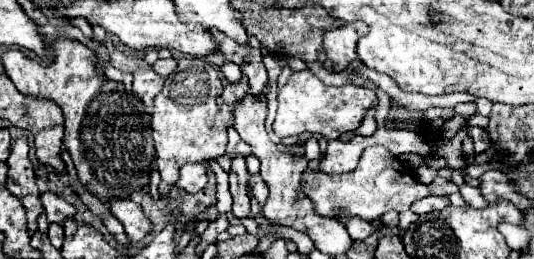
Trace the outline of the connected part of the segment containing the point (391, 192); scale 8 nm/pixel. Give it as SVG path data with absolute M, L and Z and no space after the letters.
M383 146L365 148L359 166L353 172L329 176L323 172L307 170L303 174L303 182L305 182L305 194L311 198L315 212L325 218L335 218L337 212L347 210L351 216L359 216L361 220L369 222L377 220L389 210L405 212L415 200L429 196L427 186L421 184L417 178L413 178L411 172L399 162L399 158L393 156Z

